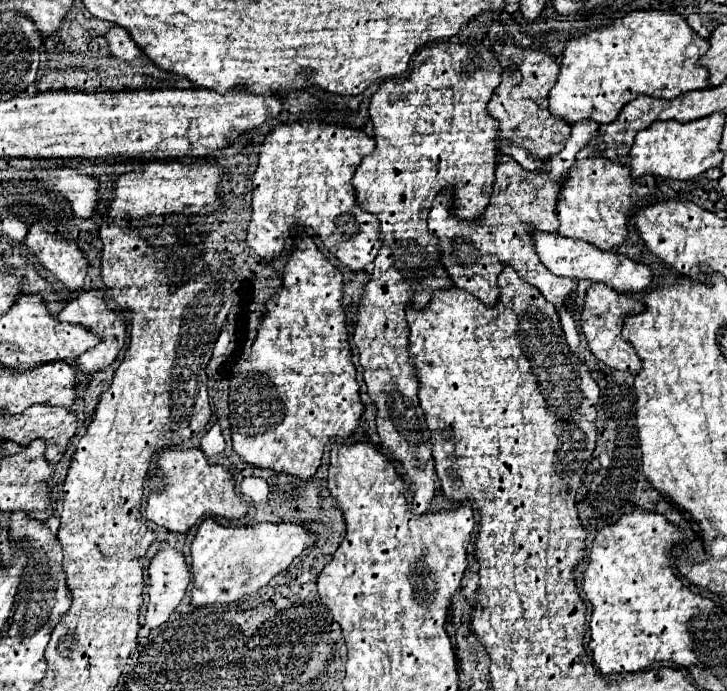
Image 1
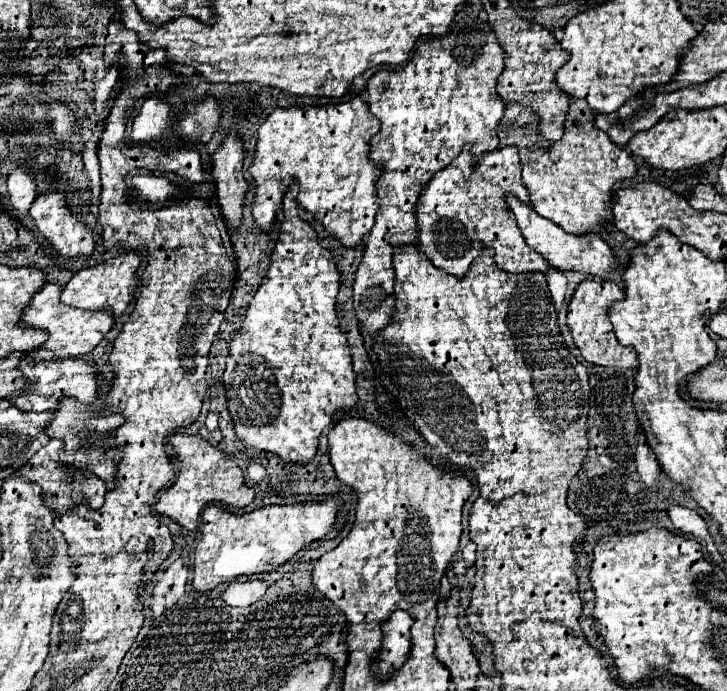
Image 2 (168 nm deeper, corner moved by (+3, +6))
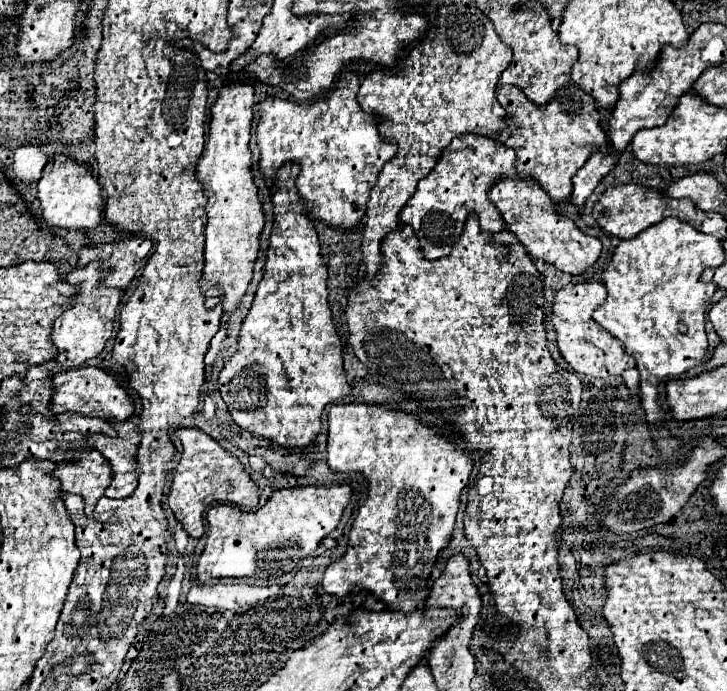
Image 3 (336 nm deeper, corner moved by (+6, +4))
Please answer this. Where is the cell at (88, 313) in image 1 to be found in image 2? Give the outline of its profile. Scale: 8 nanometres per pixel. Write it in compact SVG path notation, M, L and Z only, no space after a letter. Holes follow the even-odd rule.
M127 252L127 254L119 254L107 262L101 262L97 266L91 268L81 268L71 280L69 284L63 288L61 300L65 304L83 308L83 310L95 310L95 308L105 308L109 306L115 314L115 318L119 318L125 308L129 306L135 286L137 286L137 266L141 264L141 254L137 252Z

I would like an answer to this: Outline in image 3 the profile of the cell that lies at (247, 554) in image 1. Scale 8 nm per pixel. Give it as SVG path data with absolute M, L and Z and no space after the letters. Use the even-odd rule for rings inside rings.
M298 486L276 490L256 512L244 512L230 504L216 504L208 510L208 538L198 560L198 582L210 584L218 578L256 576L274 584L274 576L292 572L300 558L306 558L318 544L336 530L352 490L348 486Z

